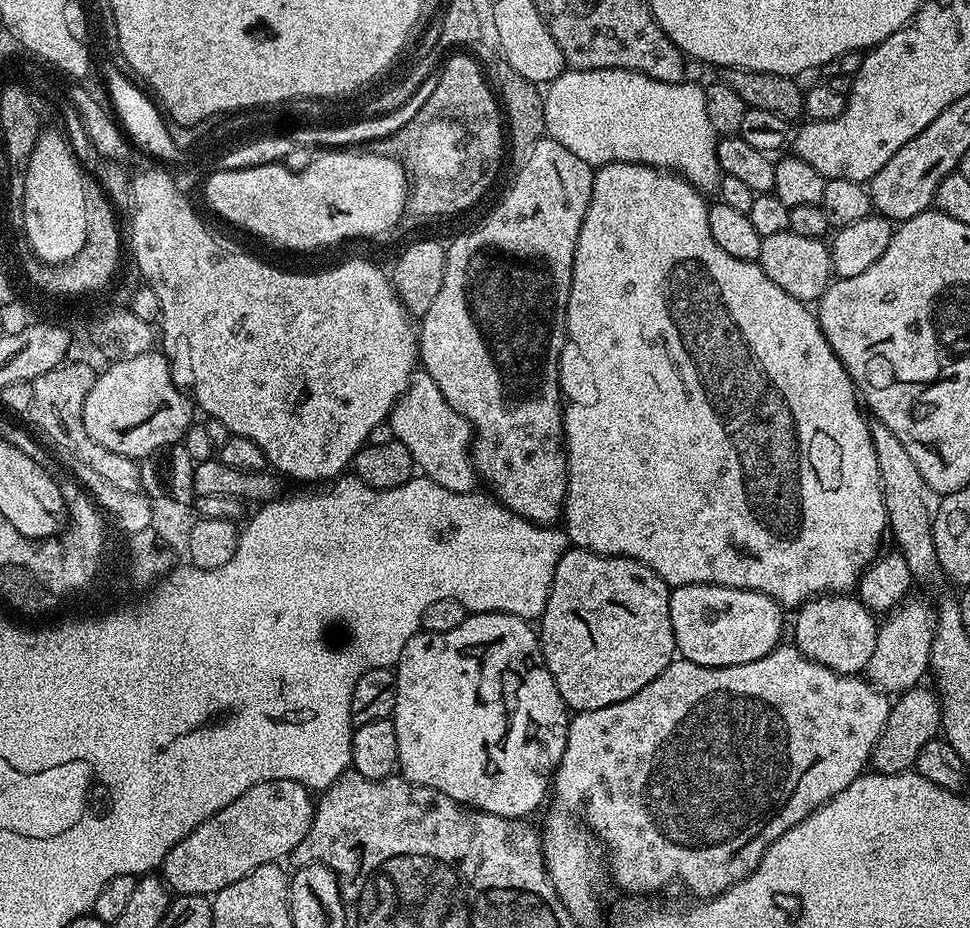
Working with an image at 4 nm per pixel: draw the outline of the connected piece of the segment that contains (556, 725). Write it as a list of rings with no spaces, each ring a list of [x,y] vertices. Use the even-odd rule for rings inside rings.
[[[473,612],[466,617],[462,622],[462,626],[454,626],[454,630],[446,630],[446,634],[434,634],[433,632],[425,632],[423,630],[415,632],[410,638],[410,642],[406,642],[406,646],[400,655],[400,661],[395,664],[394,671],[396,674],[396,681],[398,682],[398,698],[396,705],[391,714],[392,725],[398,734],[398,758],[400,763],[398,765],[399,775],[403,776],[405,780],[409,780],[412,784],[418,786],[426,786],[438,790],[442,794],[446,794],[450,798],[454,798],[459,804],[463,804],[469,808],[475,808],[478,812],[489,812],[495,816],[515,816],[517,818],[531,817],[531,812],[539,806],[540,803],[545,803],[546,797],[550,792],[550,785],[556,775],[556,767],[560,764],[562,754],[566,750],[566,738],[568,737],[568,722],[570,719],[570,709],[565,704],[562,694],[558,694],[558,686],[554,682],[554,678],[550,674],[550,670],[544,665],[544,655],[540,649],[540,638],[537,629],[531,623],[517,616],[511,616],[505,612]]]

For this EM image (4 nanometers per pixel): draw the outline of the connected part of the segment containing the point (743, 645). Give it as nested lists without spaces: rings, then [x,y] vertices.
[[[687,584],[672,588],[668,601],[676,651],[698,666],[721,668],[754,662],[773,652],[781,643],[782,609],[761,592],[717,584]]]

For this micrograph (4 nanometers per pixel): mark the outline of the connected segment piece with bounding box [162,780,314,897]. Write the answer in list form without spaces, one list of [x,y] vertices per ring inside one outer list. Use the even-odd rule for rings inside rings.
[[[271,780],[250,786],[246,794],[206,818],[206,822],[169,850],[162,865],[164,883],[182,896],[211,897],[230,882],[246,878],[250,870],[283,861],[283,856],[285,859],[292,853],[310,830],[312,796],[309,789],[293,780]]]

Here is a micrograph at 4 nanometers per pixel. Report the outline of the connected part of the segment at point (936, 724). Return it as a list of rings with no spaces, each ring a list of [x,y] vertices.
[[[917,686],[909,692],[899,693],[889,707],[886,726],[872,751],[871,767],[882,774],[898,774],[909,771],[915,765],[918,754],[926,742],[938,736],[942,728],[939,695],[931,687]]]

